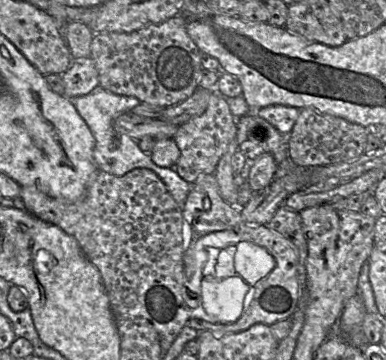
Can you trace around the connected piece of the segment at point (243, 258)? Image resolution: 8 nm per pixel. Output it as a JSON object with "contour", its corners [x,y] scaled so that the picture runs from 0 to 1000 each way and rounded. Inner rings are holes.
{"contour":[[[624,669],[611,681],[606,744],[611,767],[642,792],[661,792],[712,742],[710,714],[684,689]]]}

